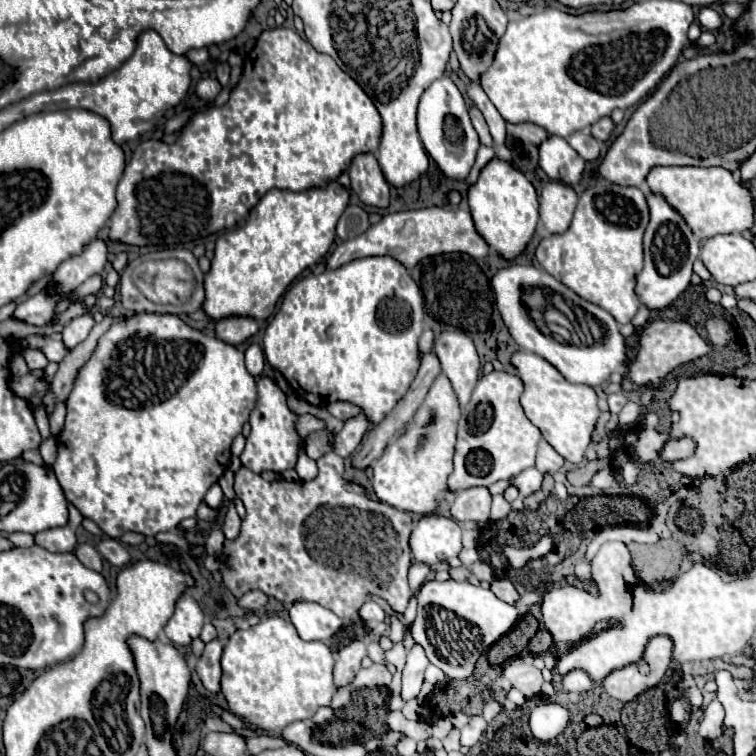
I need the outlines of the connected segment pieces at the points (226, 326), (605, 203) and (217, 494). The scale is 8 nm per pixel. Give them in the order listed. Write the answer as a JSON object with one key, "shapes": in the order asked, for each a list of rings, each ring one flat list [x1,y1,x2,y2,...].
{"shapes":[[[225,318,215,324,215,334,231,346,239,346,257,334,257,322,253,318]],[[597,182,579,196,571,228,561,236,543,238,535,256,551,276,575,294,607,310,619,324,627,324,641,306,635,284,643,268,641,238,647,222,649,208,639,188]],[[213,484,213,486,207,490,207,494,205,494,205,504,207,504,209,508,217,510,217,508,221,506,221,502,223,502,223,492,221,492,221,486,219,486,219,484]]]}

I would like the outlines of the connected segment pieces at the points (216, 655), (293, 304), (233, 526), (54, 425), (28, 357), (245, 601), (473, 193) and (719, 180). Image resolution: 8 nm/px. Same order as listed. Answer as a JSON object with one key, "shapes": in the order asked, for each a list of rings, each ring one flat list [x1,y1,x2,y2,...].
{"shapes":[[[213,640,213,642,205,644,203,656,197,662,197,674,199,674,205,690,209,690,211,696,221,690,221,666,219,666,221,652,223,652,221,642]],[[371,256,371,258,361,258,361,260,353,260,337,270,325,270,323,274,317,276,307,276,299,282,295,282,283,296,281,308,275,314,275,318,269,322,267,330,265,330,265,338,263,338,263,352,267,362,271,364,271,368,279,370,285,380,289,382,289,386,293,388,293,392,297,396,301,396,303,400,307,400,313,406,327,406,331,402,343,400,349,404,355,404,363,410,367,422,371,426,379,424,379,420,383,420,383,416,387,416,387,412,391,412,391,408,395,408,395,404,399,402,399,396,403,396,403,392,407,392,411,386,411,380,415,378,415,372,419,368,419,346,417,340,423,332,423,322,425,317,423,294,419,286,413,282,413,278,409,276,407,268,401,266,397,260,393,260,391,256]],[[231,502,229,508,227,508,227,514,225,514,225,520,223,520,223,534,227,540,237,540,239,536,239,528,241,528,241,518,235,510,235,504]],[[65,402,63,404,55,404,55,412,53,412,53,420,51,422,51,434,57,436,63,428,63,422,65,422]],[[27,350,25,352,25,362,27,362,27,366,29,366,29,370,45,370,45,366,49,364,49,360,45,358,45,354,43,352,39,352,39,350]],[[249,592,249,594,245,594,243,598,239,598,237,604,239,604,243,610,255,612,255,610,259,610,261,606,267,604,267,596,265,596,263,592]],[[491,160,479,174,479,180,469,186,469,208,479,236,503,260,513,262,529,246,537,228,537,194,523,172,515,170,505,160]],[[657,166,649,172,647,184,685,218,699,240,717,234,743,234,755,224,755,204,749,188,737,182,725,168,695,168,695,166]]]}

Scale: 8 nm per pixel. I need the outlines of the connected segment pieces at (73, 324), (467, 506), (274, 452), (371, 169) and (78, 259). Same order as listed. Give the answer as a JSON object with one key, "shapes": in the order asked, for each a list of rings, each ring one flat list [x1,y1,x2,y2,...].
{"shapes":[[[89,314,85,316,79,316,79,318,73,318,65,328,63,328,63,344,67,350,75,348,75,344,83,342,87,338,87,334,91,332,93,328,93,318]],[[467,488,457,492,455,502,451,506,451,516,457,522,465,520,489,520,491,510,491,492,487,488]],[[259,376,257,380,259,398,251,412,251,434,247,436,245,450,241,454,241,464,253,472,273,470,273,472,285,472,289,468,295,468,297,462,297,448,299,448,299,436,295,432,295,420,297,416,287,406,287,396,281,392,281,388,267,376]],[[373,154,355,156,349,168,351,188,359,196,359,200,367,206,387,208,391,202,389,184,383,178,383,172]],[[95,238,81,254,75,254,59,264,55,270,55,282,59,292,71,292,79,288,89,276,101,274,107,264,107,242]]]}

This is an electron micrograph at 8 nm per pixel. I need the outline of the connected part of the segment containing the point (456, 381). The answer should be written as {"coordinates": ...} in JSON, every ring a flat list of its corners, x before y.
{"coordinates":[[443,332,435,340,433,350,441,362,445,376,453,384,453,390,459,398,459,406,463,408,471,398,471,392,479,378,479,368,481,368,481,362,471,338,461,332]]}

